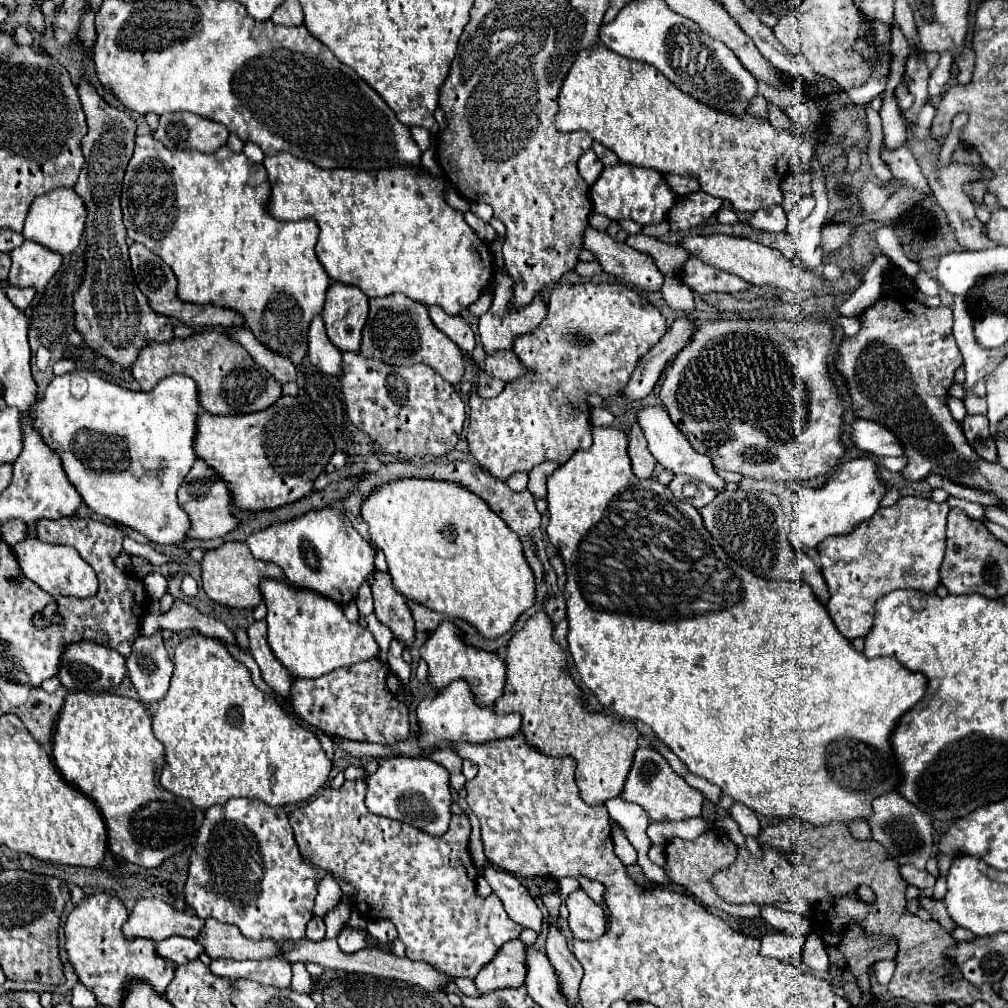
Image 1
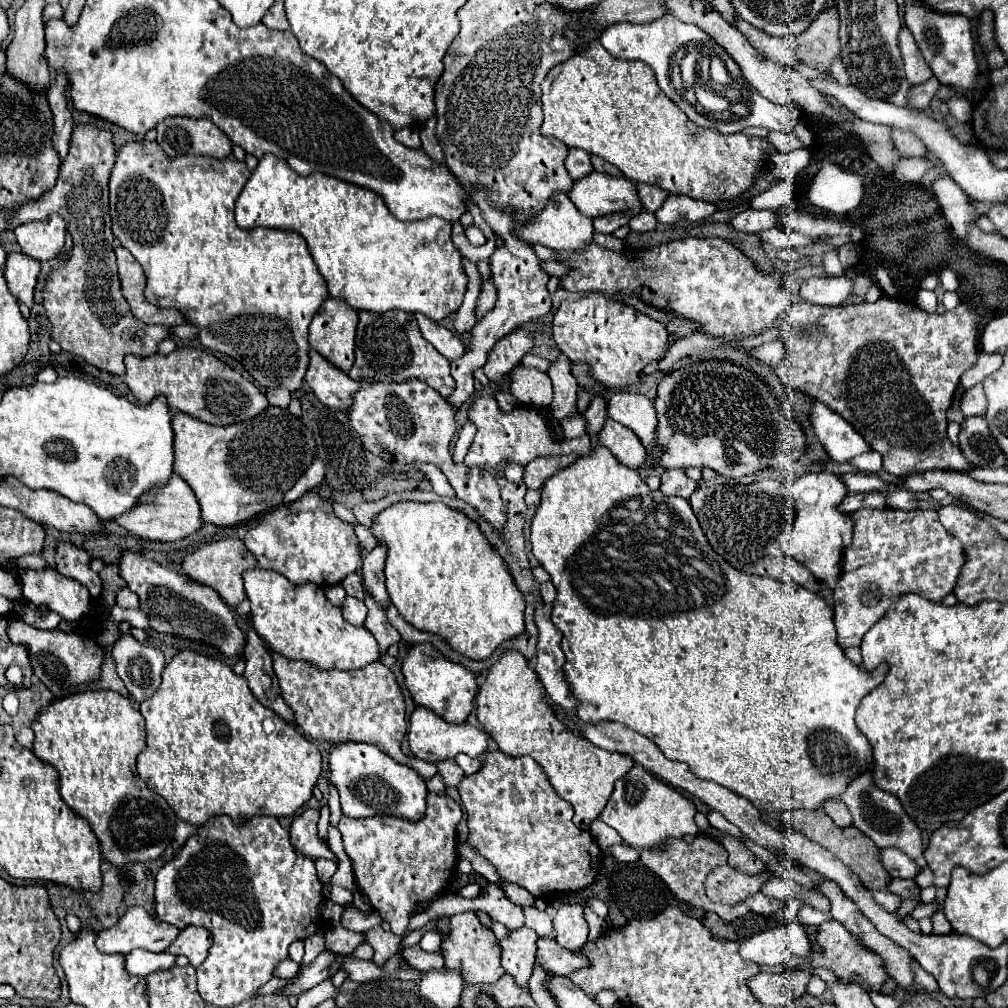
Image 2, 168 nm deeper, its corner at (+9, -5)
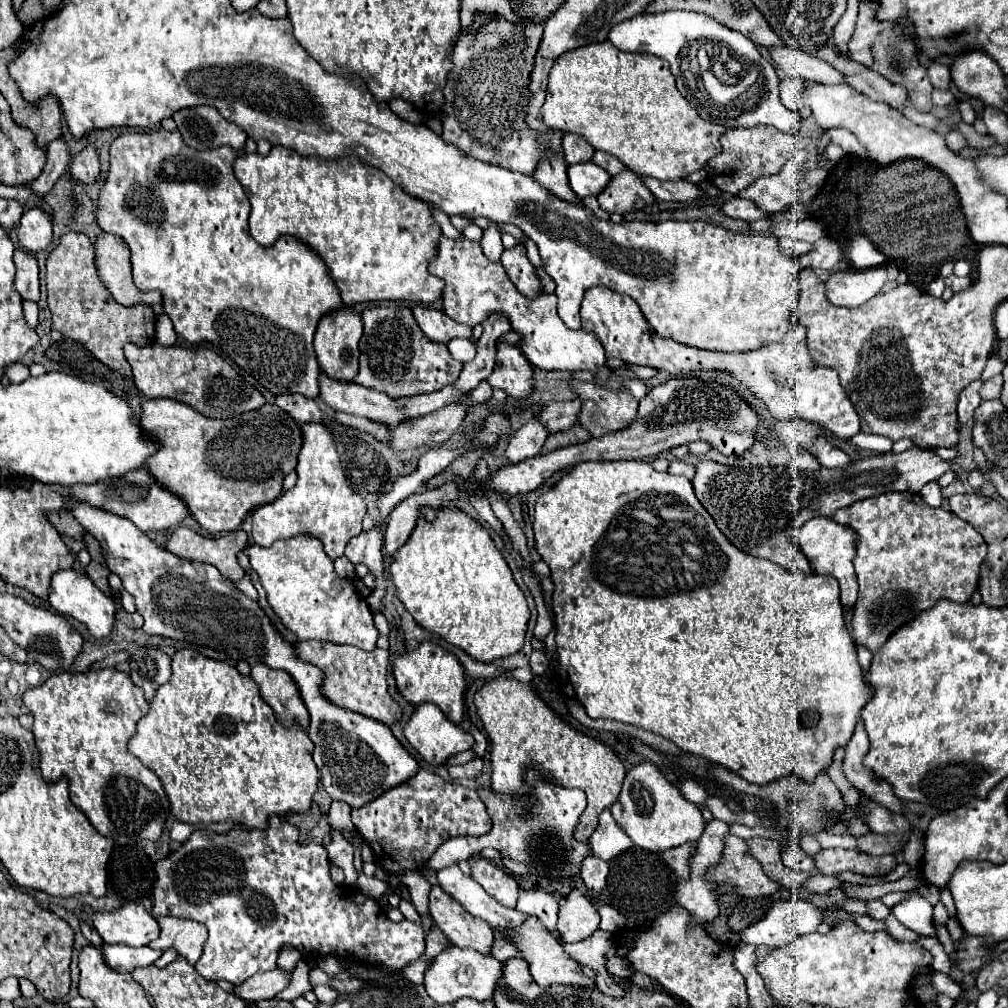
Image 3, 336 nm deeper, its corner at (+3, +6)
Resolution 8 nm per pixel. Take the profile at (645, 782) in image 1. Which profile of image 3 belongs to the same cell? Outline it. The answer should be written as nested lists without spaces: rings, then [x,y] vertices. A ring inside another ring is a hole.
[[[641,763],[627,773],[621,795],[611,807],[611,813],[617,825],[631,837],[637,847],[653,853],[697,841],[705,825],[699,807],[689,803],[679,793],[679,789],[659,773],[653,763]]]

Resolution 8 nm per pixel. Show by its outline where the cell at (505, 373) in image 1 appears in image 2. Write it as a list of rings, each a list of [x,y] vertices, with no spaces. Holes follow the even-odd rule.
[[[517,364],[509,372],[509,382],[511,382],[509,392],[521,404],[533,404],[533,406],[539,406],[539,408],[551,406],[553,384],[551,384],[551,378],[545,372]]]

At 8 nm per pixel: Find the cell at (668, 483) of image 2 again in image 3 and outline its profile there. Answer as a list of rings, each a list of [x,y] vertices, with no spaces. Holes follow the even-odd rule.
[[[673,459],[673,461],[669,463],[669,471],[671,471],[673,475],[685,475],[687,479],[693,479],[693,475],[695,475],[695,465],[691,465],[691,463],[687,463],[687,461]]]

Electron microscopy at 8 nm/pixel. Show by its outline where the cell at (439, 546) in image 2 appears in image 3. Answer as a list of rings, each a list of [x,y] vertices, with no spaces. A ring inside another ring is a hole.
[[[439,509],[437,515],[439,517],[431,523],[419,519],[407,543],[393,555],[389,573],[397,587],[399,601],[413,615],[419,627],[437,633],[455,647],[461,647],[475,661],[491,663],[495,659],[503,659],[517,653],[525,641],[529,607],[523,591],[513,579],[507,561],[497,551],[489,533],[465,511]]]

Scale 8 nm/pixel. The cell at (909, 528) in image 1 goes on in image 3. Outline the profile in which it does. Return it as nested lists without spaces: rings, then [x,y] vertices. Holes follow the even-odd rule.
[[[885,493],[861,499],[847,505],[847,509],[839,509],[831,519],[857,533],[853,565],[859,581],[859,599],[853,611],[853,631],[857,645],[867,647],[871,653],[877,653],[891,633],[931,609],[939,599],[967,603],[977,591],[979,567],[987,555],[987,543],[967,521],[947,509],[929,507],[919,493]]]

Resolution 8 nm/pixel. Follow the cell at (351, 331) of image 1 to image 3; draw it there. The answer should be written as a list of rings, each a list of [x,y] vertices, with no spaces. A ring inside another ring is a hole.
[[[343,307],[339,311],[325,315],[317,325],[317,333],[315,333],[315,341],[313,341],[319,369],[335,381],[353,381],[359,371],[357,359],[359,359],[361,333],[363,333],[363,325],[361,325],[361,317],[357,311]]]

